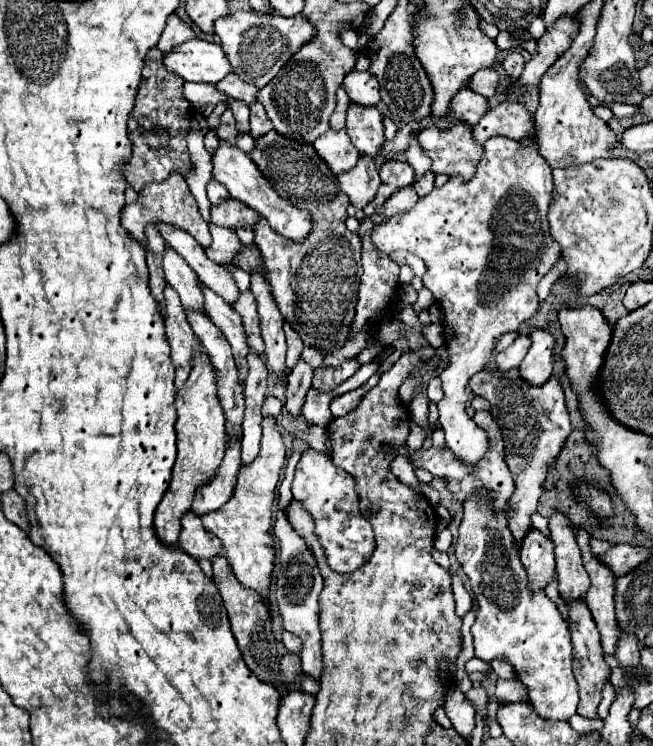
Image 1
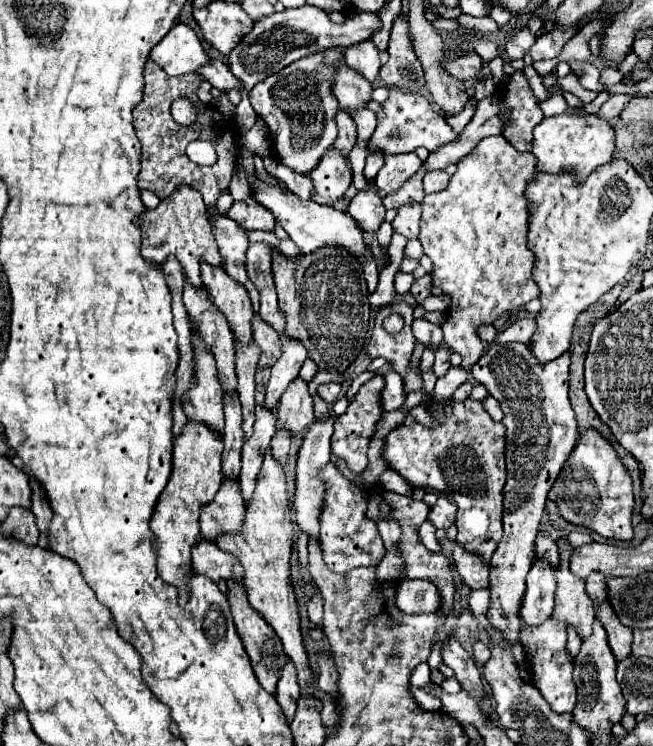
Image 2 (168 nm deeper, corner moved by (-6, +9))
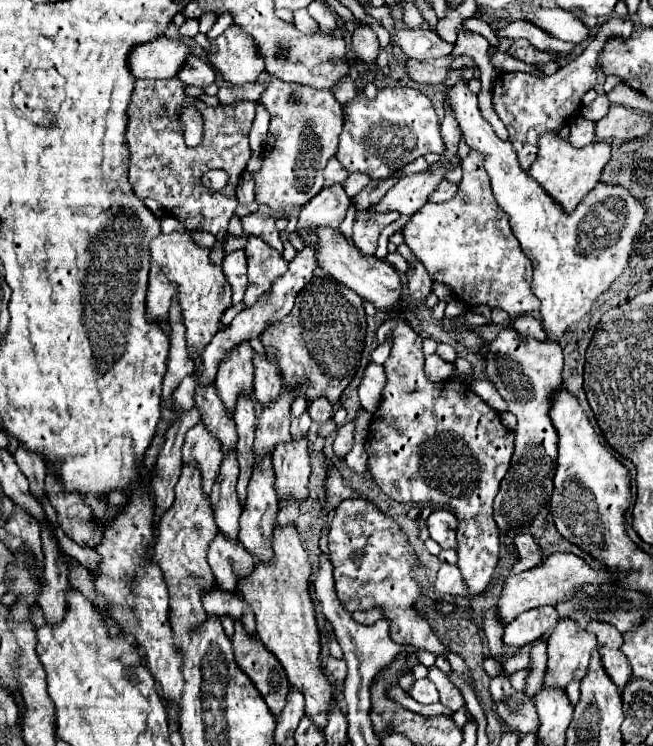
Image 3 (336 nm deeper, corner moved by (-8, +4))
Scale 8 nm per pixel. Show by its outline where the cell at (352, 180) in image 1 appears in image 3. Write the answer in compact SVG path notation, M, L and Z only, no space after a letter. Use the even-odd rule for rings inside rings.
M361 210L355 216L353 222L353 242L357 244L357 248L363 254L375 254L377 250L377 238L381 234L381 230L391 224L393 220L397 220L397 214L373 214L373 210Z

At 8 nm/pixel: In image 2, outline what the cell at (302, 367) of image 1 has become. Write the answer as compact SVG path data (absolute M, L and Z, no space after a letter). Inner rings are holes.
M297 377L291 383L291 389L283 395L281 405L277 407L277 429L285 429L291 435L305 431L313 423L313 399L307 391L307 383Z

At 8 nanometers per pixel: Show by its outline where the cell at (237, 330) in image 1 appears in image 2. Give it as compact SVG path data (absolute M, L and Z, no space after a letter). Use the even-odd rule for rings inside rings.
M253 343L249 345L249 349L239 349L239 345L235 345L237 349L237 363L235 363L235 373L237 373L237 381L239 381L239 401L243 407L243 433L245 439L251 437L253 433L253 423L255 423L255 373L257 373L257 361L259 361L259 347Z

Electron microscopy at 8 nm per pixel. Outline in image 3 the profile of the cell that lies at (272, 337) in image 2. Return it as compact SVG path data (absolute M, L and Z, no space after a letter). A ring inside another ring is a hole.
M255 354L253 364L255 364L255 380L253 380L255 398L265 406L271 400L275 400L277 394L281 392L283 388L281 374L277 374L277 362L273 362L273 358L269 358L267 354Z

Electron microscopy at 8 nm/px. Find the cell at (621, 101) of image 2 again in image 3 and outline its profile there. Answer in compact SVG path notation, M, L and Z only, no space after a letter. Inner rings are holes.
M577 118L571 124L569 140L573 146L587 146L595 140L595 122L589 122L585 118Z

